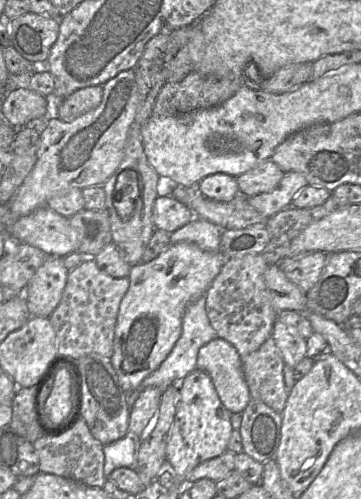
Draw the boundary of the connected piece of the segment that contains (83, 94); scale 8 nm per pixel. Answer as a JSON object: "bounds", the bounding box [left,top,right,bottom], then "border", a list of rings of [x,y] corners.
{"bounds":[57,85,102,122],"border":[[[102,85],[78,89],[60,103],[57,116],[63,121],[70,122],[96,108],[100,104],[102,96]]]}

